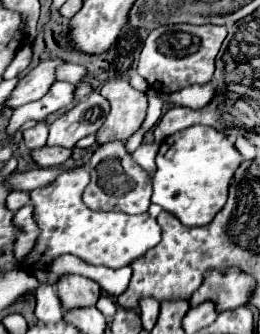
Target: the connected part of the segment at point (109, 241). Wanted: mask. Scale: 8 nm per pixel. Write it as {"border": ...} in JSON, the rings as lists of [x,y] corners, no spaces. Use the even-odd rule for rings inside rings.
{"border":[[[75,167],[61,173],[57,181],[53,181],[53,185],[33,189],[31,201],[35,207],[35,217],[41,235],[37,239],[33,253],[27,257],[25,271],[33,273],[37,269],[47,269],[49,261],[63,253],[77,255],[91,265],[125,267],[161,241],[161,227],[157,219],[149,217],[149,213],[125,215],[121,211],[119,213],[91,211],[81,201],[87,183],[89,183],[89,173],[85,171],[85,167]]]}

